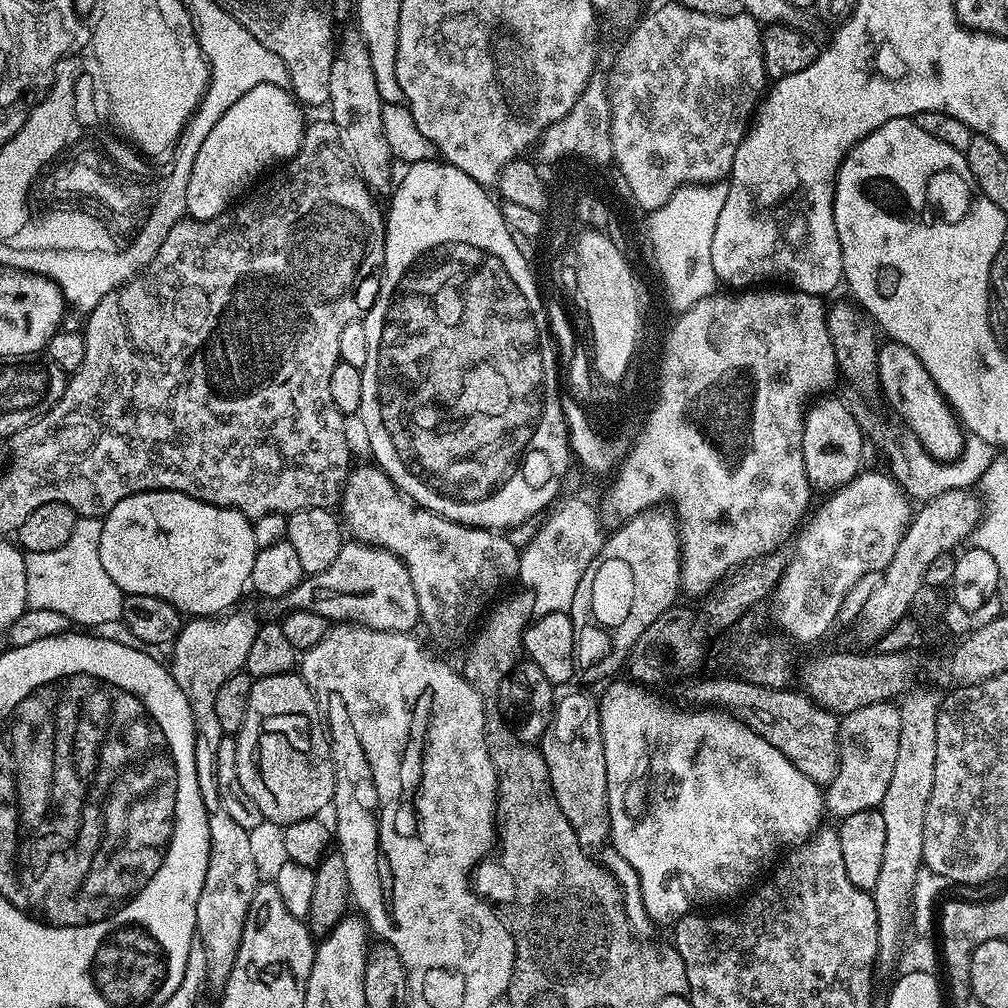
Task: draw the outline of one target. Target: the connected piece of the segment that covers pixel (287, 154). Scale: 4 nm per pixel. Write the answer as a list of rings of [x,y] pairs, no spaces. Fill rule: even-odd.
[[[259,84],[254,90],[246,90],[246,94],[218,118],[214,130],[206,134],[194,157],[190,182],[186,185],[187,215],[193,220],[209,220],[228,211],[265,173],[296,156],[303,145],[306,127],[300,111],[301,105],[288,88]]]

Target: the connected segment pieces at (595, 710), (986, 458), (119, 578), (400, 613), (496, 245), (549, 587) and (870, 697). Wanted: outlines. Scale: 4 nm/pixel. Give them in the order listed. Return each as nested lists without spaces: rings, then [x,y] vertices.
[[[576,682],[557,684],[552,690],[552,717],[546,734],[542,734],[538,745],[542,758],[546,762],[548,781],[552,787],[552,796],[558,802],[562,814],[566,814],[566,822],[574,826],[574,834],[584,851],[592,854],[595,848],[609,843],[608,831],[608,791],[606,790],[606,758],[604,743],[600,733],[600,701],[591,696],[587,687]]]
[[[872,408],[855,409],[856,420],[860,423],[860,429],[869,441],[872,440],[878,447],[884,451],[886,459],[892,463],[890,467],[890,475],[904,495],[916,502],[932,500],[938,494],[942,494],[946,490],[973,487],[986,472],[986,468],[990,466],[991,460],[996,455],[996,450],[992,444],[983,442],[982,438],[969,435],[964,442],[964,446],[960,455],[952,461],[935,460],[931,454],[918,442],[918,438],[911,434],[904,434],[900,441],[896,441],[894,437],[888,436],[888,432],[884,429],[884,424],[880,421],[880,416]]]
[[[139,492],[133,496],[122,498],[122,502],[118,502],[118,506],[114,506],[114,510],[110,510],[107,516],[103,517],[103,521],[102,542],[98,546],[102,567],[106,569],[106,574],[110,574],[110,578],[114,578],[116,585],[129,596],[162,598],[166,602],[170,602],[180,613],[187,614],[189,617],[211,618],[227,613],[235,605],[232,603],[243,594],[244,588],[246,592],[249,587],[254,570],[254,558],[258,549],[254,542],[252,521],[243,516],[236,508],[219,508],[213,504],[202,502],[198,498],[190,498],[181,492]]]
[[[345,542],[338,550],[338,558],[334,558],[326,570],[305,576],[289,596],[283,597],[282,604],[288,610],[310,610],[314,614],[322,614],[329,622],[363,624],[383,632],[411,633],[412,627],[420,624],[418,598],[414,595],[414,584],[410,582],[408,568],[394,554],[385,548],[376,548],[373,544]]]
[[[440,158],[409,163],[404,170],[404,177],[401,180],[399,177],[398,183],[391,189],[392,201],[388,208],[386,204],[384,267],[372,308],[362,321],[366,326],[370,351],[366,366],[360,370],[362,406],[358,420],[364,423],[364,436],[376,459],[373,460],[375,467],[382,469],[412,503],[430,510],[436,516],[445,516],[448,520],[468,524],[472,528],[509,530],[539,517],[539,512],[543,513],[561,495],[560,483],[568,472],[568,460],[570,462],[567,422],[560,405],[562,388],[558,378],[556,382],[557,349],[548,329],[546,300],[540,297],[536,289],[536,280],[528,269],[530,261],[514,246],[512,231],[502,218],[500,204],[488,197],[489,189],[485,185],[474,182],[470,174],[462,174],[458,166],[446,164]]]
[[[563,497],[548,513],[548,518],[542,520],[539,528],[529,544],[521,549],[519,574],[517,579],[531,594],[533,613],[540,615],[550,612],[568,612],[573,604],[574,593],[578,588],[582,575],[597,557],[606,539],[602,534],[602,524],[599,511],[580,498]]]
[[[881,650],[869,656],[859,656],[856,652],[830,652],[826,656],[812,656],[801,668],[799,665],[799,687],[818,706],[837,714],[853,712],[871,704],[883,704],[911,689],[908,687],[916,680],[916,660],[912,654],[908,650]]]

